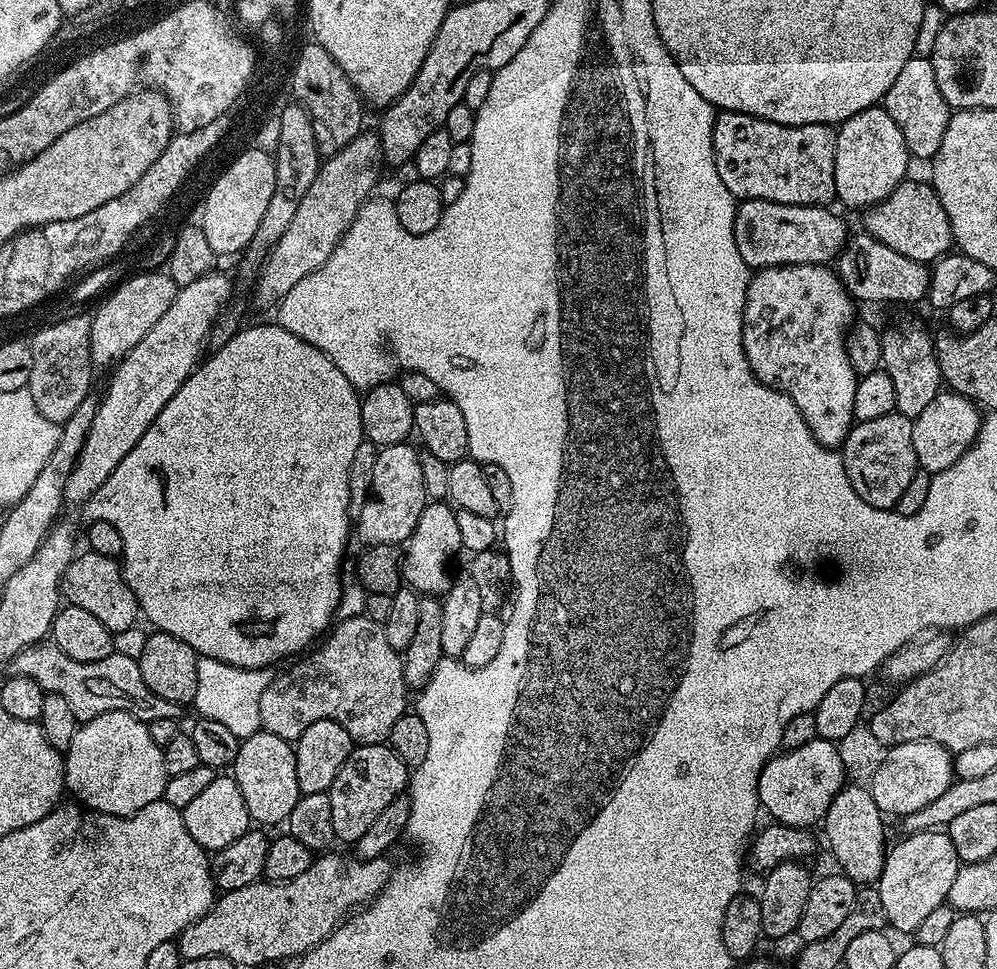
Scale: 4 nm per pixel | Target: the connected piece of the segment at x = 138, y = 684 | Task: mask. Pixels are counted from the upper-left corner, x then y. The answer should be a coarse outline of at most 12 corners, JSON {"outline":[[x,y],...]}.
{"outline":[[51,642],[10,662],[58,694],[77,722],[125,712],[181,719],[181,705],[142,682],[140,661],[74,662]]}

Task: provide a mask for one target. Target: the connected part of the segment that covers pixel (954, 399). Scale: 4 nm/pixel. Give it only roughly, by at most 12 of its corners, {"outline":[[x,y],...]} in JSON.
{"outline":[[951,390],[912,420],[917,465],[954,466],[981,409]]}

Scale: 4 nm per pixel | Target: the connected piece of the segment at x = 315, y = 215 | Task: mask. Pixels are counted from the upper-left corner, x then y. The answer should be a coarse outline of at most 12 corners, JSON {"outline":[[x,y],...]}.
{"outline":[[361,131],[321,163],[286,234],[255,273],[279,305],[326,262],[382,168]]}

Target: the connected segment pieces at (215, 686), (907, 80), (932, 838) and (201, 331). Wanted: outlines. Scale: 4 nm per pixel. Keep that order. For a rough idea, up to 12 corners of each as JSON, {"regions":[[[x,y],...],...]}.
{"regions":[[[198,659],[194,708],[240,741],[273,673]],[[912,55],[882,107],[909,157],[936,157],[953,109]],[[947,831],[887,849],[888,924],[914,934],[947,901],[962,861]],[[232,284],[180,288],[111,369],[65,501],[134,450],[205,355]]]}

